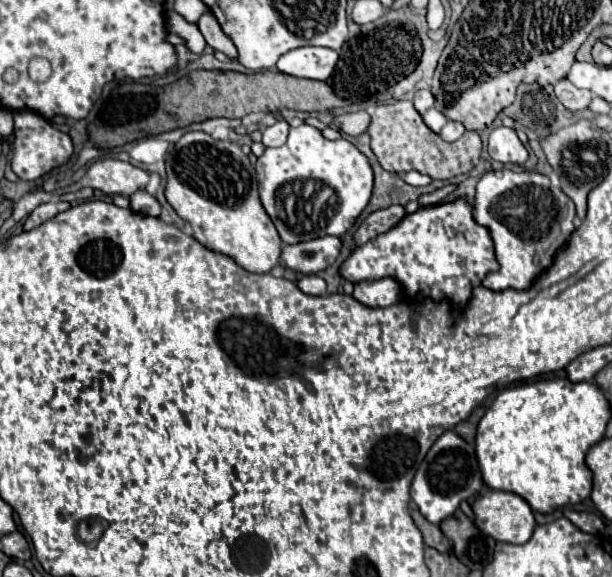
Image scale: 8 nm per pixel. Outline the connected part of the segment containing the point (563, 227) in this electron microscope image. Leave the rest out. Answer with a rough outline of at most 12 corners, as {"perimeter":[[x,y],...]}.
{"perimeter":[[535,171],[477,183],[473,219],[495,245],[491,291],[525,289],[575,229]]}

